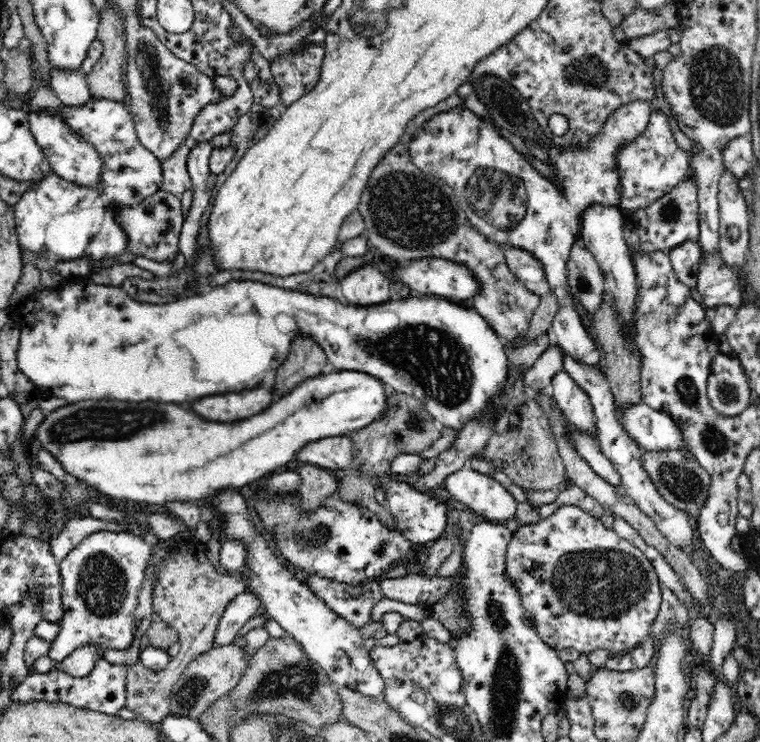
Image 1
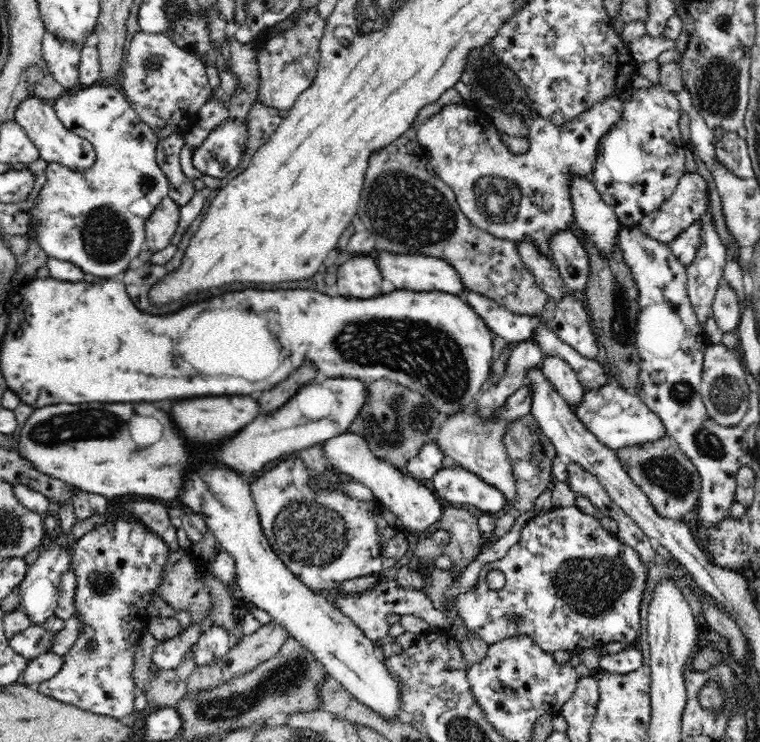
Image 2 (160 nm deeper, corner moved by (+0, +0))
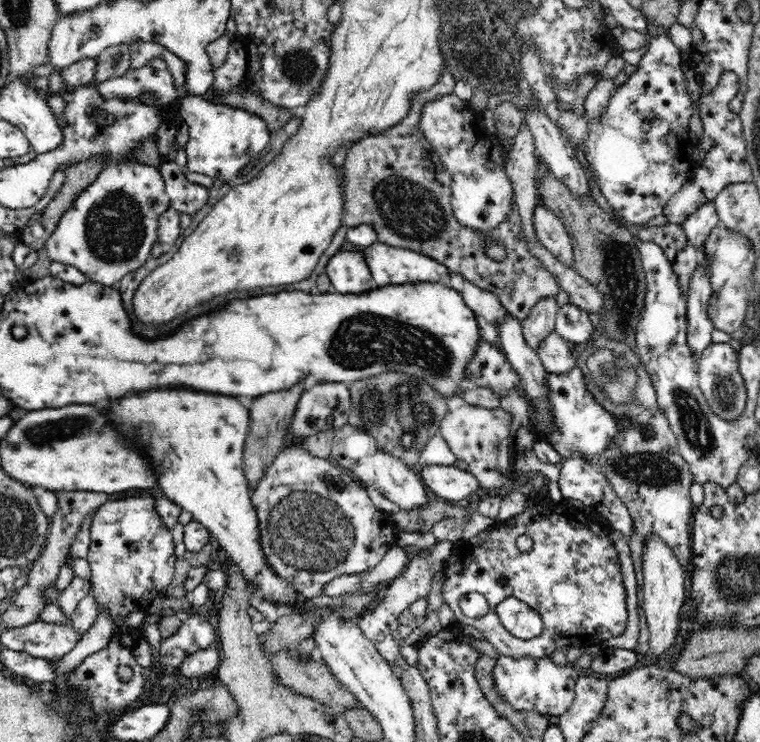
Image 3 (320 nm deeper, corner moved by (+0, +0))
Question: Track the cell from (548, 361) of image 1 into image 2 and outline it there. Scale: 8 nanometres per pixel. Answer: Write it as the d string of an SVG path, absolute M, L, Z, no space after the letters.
M525 384L511 394L505 403L489 419L484 421L484 417L478 415L476 408L468 406L466 410L460 411L456 415L446 416L441 421L441 427L435 438L438 448L444 456L454 459L457 466L469 472L476 473L486 484L494 486L507 499L508 503L514 502L516 498L516 484L513 476L512 464L506 445L504 445L504 434L510 422L516 418L526 416L531 412L531 390Z

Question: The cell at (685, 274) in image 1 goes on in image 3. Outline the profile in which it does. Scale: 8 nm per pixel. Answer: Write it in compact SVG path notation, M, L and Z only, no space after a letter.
M712 201L700 204L698 210L689 214L686 220L681 222L688 241L700 252L703 250L705 238L718 224L720 224L719 216L715 209L715 203Z

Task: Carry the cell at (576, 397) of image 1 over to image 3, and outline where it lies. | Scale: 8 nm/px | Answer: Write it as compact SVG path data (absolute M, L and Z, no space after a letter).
M555 330L546 335L537 351L542 364L550 374L568 374L576 366L575 353L569 343L562 339Z

